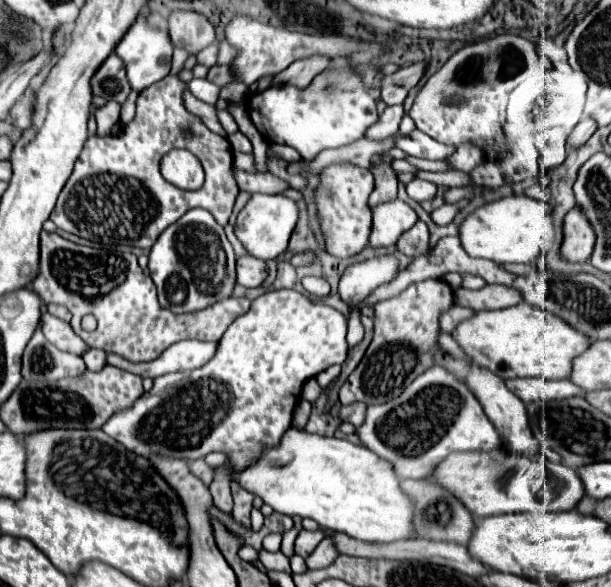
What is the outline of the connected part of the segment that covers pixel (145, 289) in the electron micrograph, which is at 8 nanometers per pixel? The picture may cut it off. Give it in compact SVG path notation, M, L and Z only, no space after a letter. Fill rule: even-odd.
M42 230L40 236L40 276L36 276L32 288L46 304L64 304L70 310L70 324L88 346L102 348L104 352L116 352L132 362L156 360L156 356L160 356L160 352L168 346L188 338L218 342L228 324L250 310L248 298L226 298L198 312L174 314L160 306L156 286L138 266L136 254L78 246L56 232L46 230ZM84 314L92 314L98 320L96 330L86 332L80 326Z

